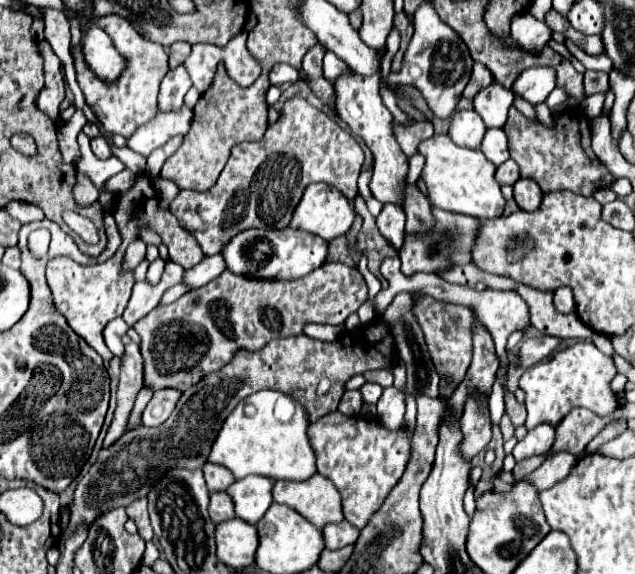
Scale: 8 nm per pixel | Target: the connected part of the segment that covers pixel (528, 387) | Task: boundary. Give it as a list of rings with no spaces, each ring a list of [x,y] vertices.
[[[578,341],[566,349],[556,351],[546,361],[528,367],[520,377],[520,389],[526,393],[526,429],[540,423],[550,423],[556,427],[574,407],[584,407],[600,417],[608,417],[619,407],[616,393],[610,389],[610,381],[616,375],[614,361],[604,355],[592,341]]]

